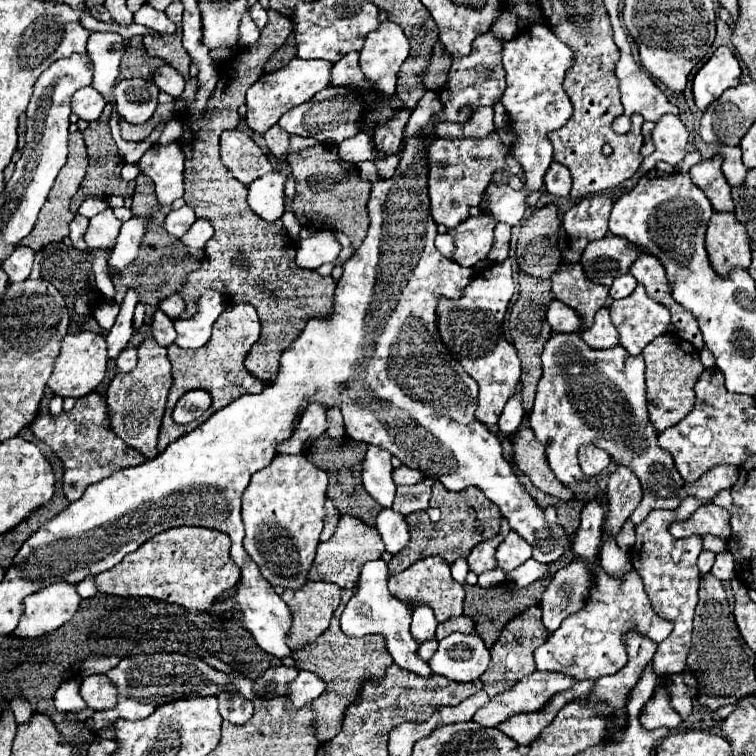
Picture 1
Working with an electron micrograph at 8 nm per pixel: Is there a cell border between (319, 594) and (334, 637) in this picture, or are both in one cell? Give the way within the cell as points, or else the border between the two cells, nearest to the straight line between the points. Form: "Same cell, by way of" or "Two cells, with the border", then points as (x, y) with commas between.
Two cells, with the border (293, 651), (302, 650), (304, 646), (311, 645), (318, 636), (321, 636), (329, 628), (334, 610), (340, 605), (341, 596), (339, 589)

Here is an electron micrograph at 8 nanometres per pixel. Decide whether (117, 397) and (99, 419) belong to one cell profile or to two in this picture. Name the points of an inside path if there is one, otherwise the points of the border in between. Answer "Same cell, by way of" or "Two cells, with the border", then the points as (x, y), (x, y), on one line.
Two cells, with the border (106, 398), (112, 430), (128, 446), (145, 454), (147, 459)

